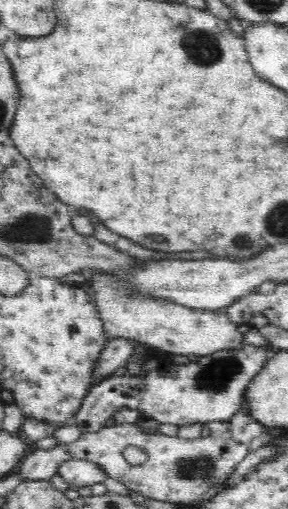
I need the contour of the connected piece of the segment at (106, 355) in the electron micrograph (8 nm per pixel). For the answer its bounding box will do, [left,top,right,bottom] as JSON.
[90,338,135,383]

